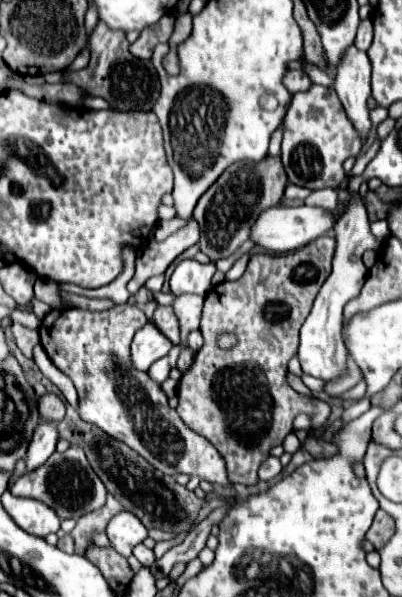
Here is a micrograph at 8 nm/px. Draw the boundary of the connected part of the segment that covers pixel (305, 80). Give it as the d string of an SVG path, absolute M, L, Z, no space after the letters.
M288 70L288 74L284 76L284 86L288 86L288 90L292 94L306 92L312 86L312 80L310 80L308 74L304 74L300 70Z

